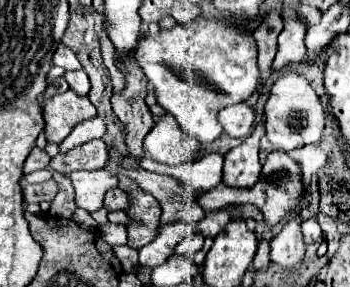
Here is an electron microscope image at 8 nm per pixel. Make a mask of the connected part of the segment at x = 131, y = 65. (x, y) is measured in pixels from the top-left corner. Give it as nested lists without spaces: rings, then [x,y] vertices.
[[[113,53],[113,61],[115,61],[117,69],[119,69],[119,71],[123,73],[123,77],[125,77],[125,87],[123,87],[123,91],[121,91],[119,95],[113,95],[113,97],[111,97],[113,111],[115,111],[115,115],[125,123],[125,129],[127,129],[125,141],[127,141],[127,147],[129,147],[129,157],[123,159],[121,165],[127,167],[127,169],[139,169],[137,159],[143,157],[143,139],[145,139],[145,135],[153,129],[153,123],[155,123],[153,117],[151,117],[151,113],[149,113],[149,109],[147,109],[147,105],[145,105],[147,77],[143,77],[143,69],[137,65],[135,53],[127,53],[127,55],[123,55],[123,57],[119,57],[117,53]]]

